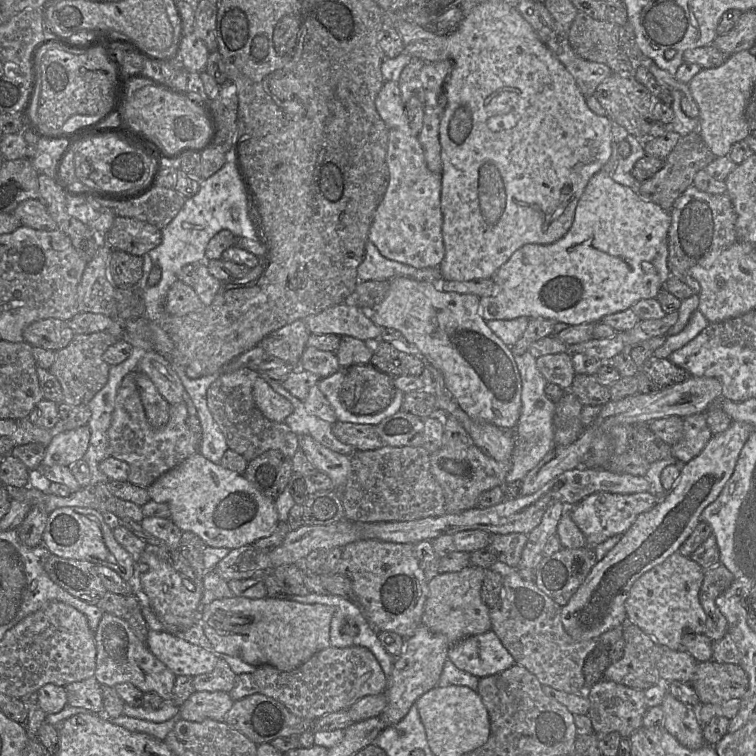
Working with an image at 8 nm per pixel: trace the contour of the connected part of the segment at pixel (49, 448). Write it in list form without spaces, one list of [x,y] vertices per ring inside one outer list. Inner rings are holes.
[[[88,425],[74,430],[56,430],[46,446],[43,466],[60,465],[70,467],[75,462],[83,459],[88,450],[90,436],[91,432]]]

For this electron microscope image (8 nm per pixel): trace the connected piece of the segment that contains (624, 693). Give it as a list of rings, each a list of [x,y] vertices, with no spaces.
[[[601,679],[589,690],[587,715],[591,720],[593,733],[605,735],[618,732],[621,737],[629,738],[634,731],[642,727],[643,716],[648,709],[643,690],[633,689],[606,679]]]

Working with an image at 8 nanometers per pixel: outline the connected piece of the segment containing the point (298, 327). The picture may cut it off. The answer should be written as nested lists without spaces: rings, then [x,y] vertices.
[[[299,319],[271,332],[258,345],[265,351],[267,359],[299,365],[310,334],[305,321]]]

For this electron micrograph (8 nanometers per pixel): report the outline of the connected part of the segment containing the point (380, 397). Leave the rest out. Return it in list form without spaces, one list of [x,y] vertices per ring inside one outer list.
[[[371,363],[353,365],[346,369],[340,390],[343,406],[355,415],[373,415],[388,407],[395,390],[394,377],[380,371]]]

